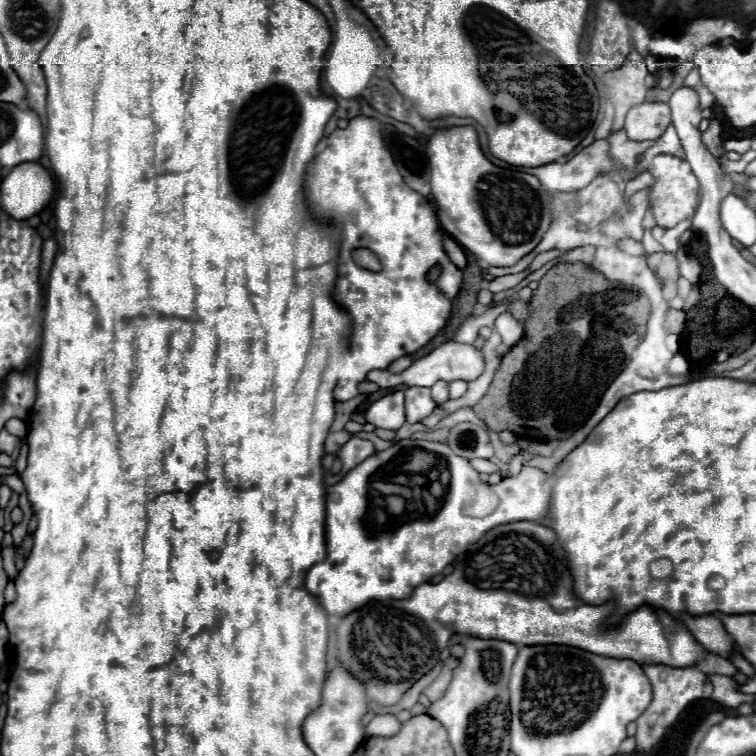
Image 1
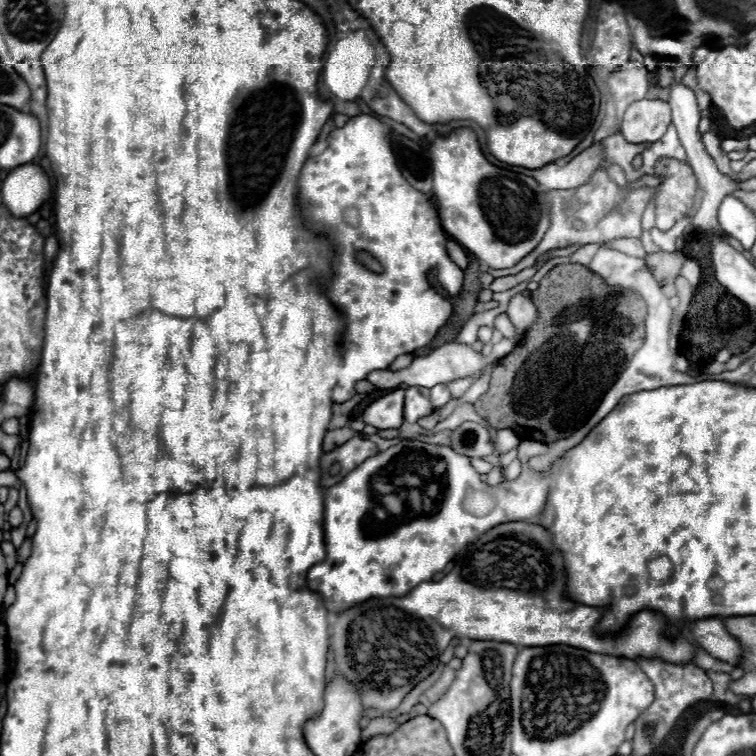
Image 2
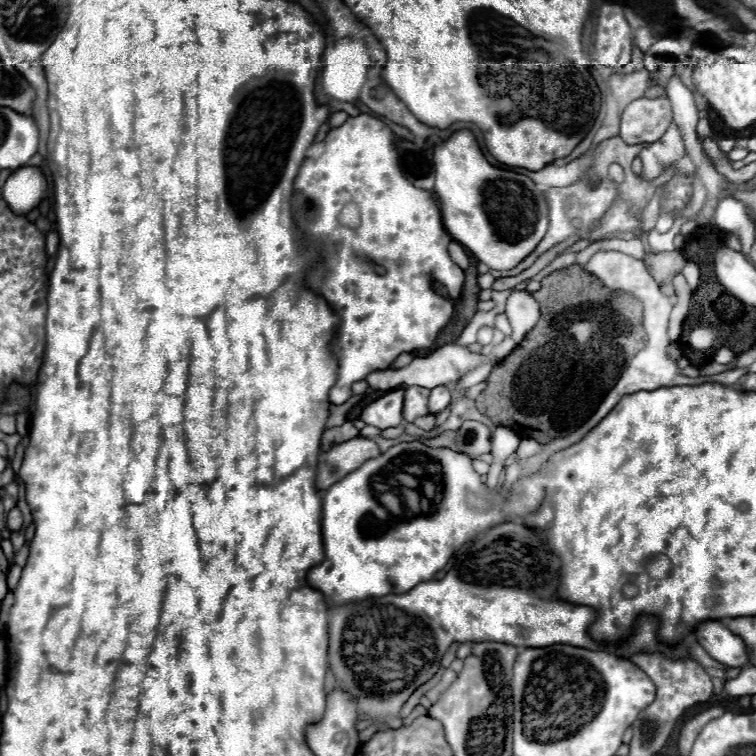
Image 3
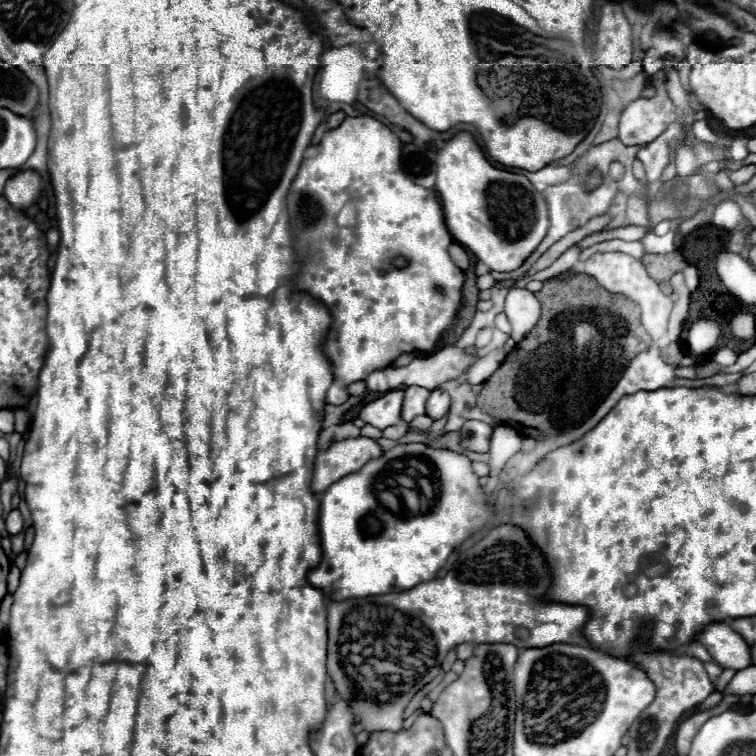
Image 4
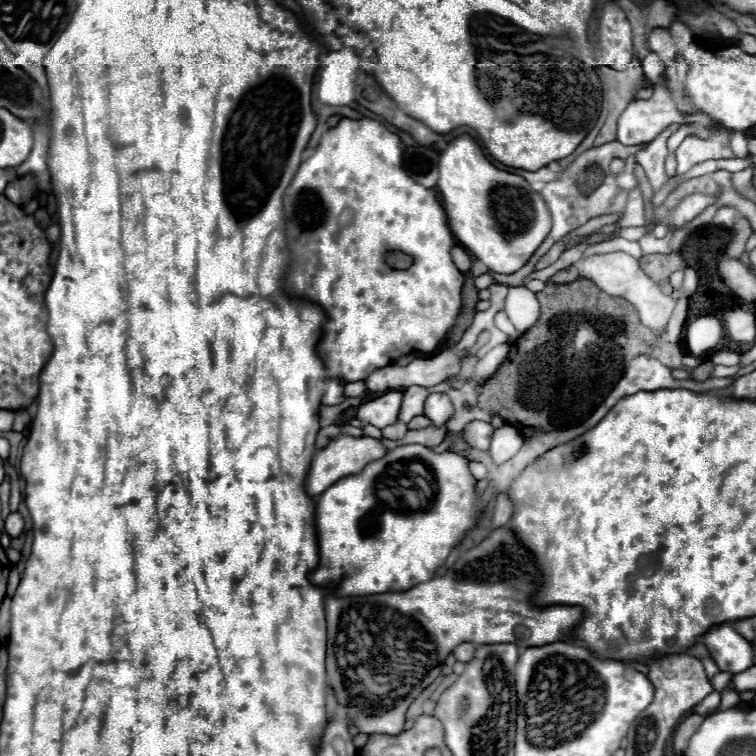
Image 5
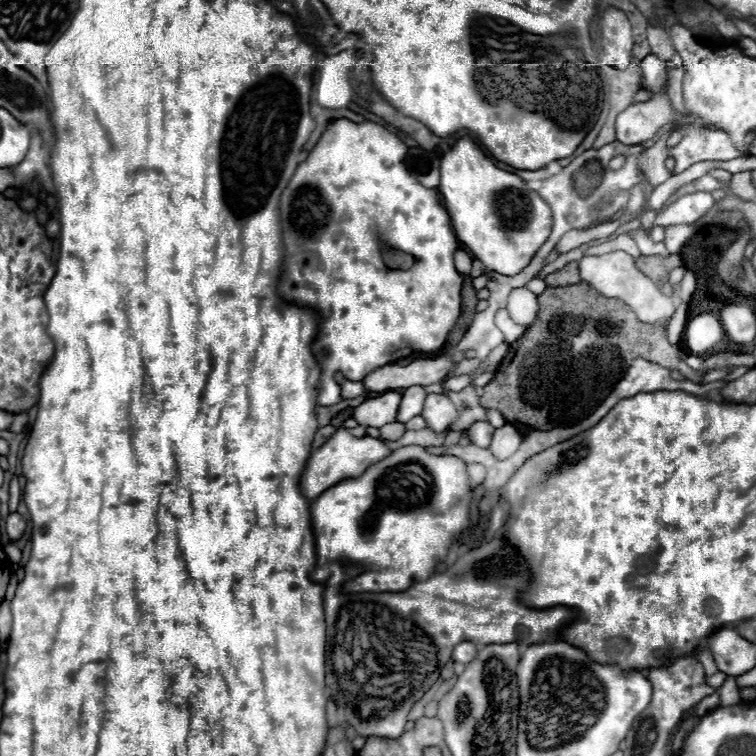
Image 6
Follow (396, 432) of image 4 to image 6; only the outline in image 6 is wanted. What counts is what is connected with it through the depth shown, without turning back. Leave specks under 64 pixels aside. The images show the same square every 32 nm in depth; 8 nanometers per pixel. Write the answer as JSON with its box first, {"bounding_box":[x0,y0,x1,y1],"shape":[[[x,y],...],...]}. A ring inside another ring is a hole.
{"bounding_box":[380,422,406,440],"shape":[[[392,422],[392,424],[386,424],[380,428],[380,438],[382,440],[398,440],[398,438],[402,438],[404,432],[406,432],[406,428],[402,422]]]}

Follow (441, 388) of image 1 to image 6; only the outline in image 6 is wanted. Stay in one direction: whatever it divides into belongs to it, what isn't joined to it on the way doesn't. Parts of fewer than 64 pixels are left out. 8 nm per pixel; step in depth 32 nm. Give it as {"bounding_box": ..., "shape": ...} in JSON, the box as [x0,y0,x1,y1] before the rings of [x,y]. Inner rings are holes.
{"bounding_box":[420,394,458,434],"shape":[[[428,394],[420,416],[426,420],[426,426],[432,432],[442,434],[450,430],[452,422],[456,422],[458,412],[446,394]]]}

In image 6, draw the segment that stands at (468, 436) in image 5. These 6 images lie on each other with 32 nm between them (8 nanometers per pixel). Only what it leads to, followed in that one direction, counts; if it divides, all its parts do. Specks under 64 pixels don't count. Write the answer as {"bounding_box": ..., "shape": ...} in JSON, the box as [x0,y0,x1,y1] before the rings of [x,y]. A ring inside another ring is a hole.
{"bounding_box":[466,422,494,448],"shape":[[[474,422],[468,430],[466,430],[468,438],[472,444],[480,446],[480,448],[488,448],[490,442],[492,442],[492,434],[494,434],[494,428],[488,424],[488,422]]]}

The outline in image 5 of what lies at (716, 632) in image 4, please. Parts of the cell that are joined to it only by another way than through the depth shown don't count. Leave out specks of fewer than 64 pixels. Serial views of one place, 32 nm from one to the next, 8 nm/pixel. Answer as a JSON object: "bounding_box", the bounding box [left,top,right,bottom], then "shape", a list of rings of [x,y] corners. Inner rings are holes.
{"bounding_box":[702,624,754,674],"shape":[[[728,624],[708,630],[702,636],[702,644],[708,648],[722,672],[740,674],[754,666],[754,646]]]}

